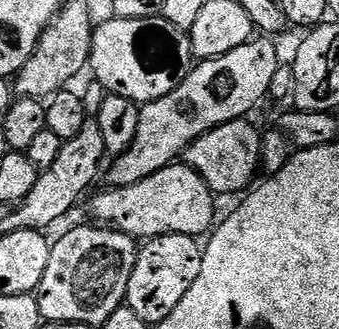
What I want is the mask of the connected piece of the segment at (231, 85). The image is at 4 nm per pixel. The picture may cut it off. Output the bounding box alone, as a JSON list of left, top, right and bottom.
[106,36,282,186]

